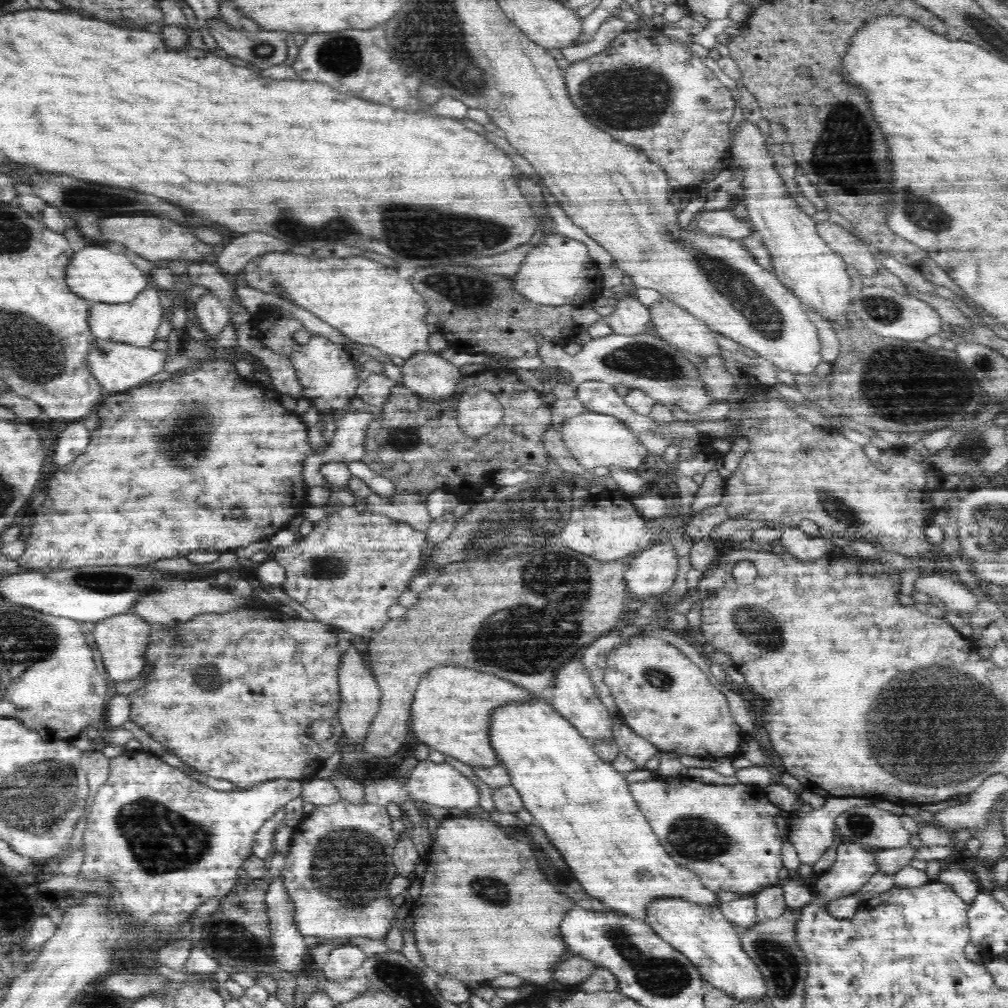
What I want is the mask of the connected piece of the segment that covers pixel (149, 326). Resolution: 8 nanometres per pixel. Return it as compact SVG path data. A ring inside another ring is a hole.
M149 284L131 302L122 304L92 303L89 314L89 326L95 338L112 340L137 347L149 347L156 340L158 328L162 324L162 305L158 288Z

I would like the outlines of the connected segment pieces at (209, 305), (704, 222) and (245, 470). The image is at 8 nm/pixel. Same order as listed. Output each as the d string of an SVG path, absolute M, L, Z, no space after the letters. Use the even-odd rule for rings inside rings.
M212 292L197 298L193 310L198 327L207 334L209 341L216 341L216 336L224 330L231 318L228 308Z
M729 208L700 212L694 216L697 221L696 228L708 235L718 235L731 239L748 238L752 236L755 228L749 220L736 218Z
M226 360L202 364L196 370L190 370L188 376L170 378L166 382L152 382L150 386L130 388L126 394L114 394L104 400L104 404L97 408L99 425L90 433L90 442L86 452L80 454L74 464L68 464L58 470L48 482L48 500L40 506L36 524L30 529L29 537L25 540L25 550L18 564L27 570L43 570L50 572L50 568L78 568L78 566L110 566L110 564L128 566L152 566L162 558L185 557L193 550L216 551L222 553L238 546L246 546L252 542L266 541L276 532L288 525L295 516L310 505L307 500L309 487L301 476L306 458L312 456L312 449L308 444L308 426L294 411L289 411L280 402L276 390L268 390L256 386L252 382L246 384L236 372L236 367ZM234 508L240 508L244 513L244 520L236 520L232 515Z

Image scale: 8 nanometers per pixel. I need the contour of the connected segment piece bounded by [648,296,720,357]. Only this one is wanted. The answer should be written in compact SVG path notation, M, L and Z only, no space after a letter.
M661 296L648 308L656 333L679 350L694 356L720 356L717 333L708 329L702 320L694 317L685 308Z

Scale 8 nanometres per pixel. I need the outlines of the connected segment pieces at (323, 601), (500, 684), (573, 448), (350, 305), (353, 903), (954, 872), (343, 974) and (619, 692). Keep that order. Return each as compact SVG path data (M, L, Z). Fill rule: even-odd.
M344 507L313 523L313 530L298 538L294 544L279 547L274 552L274 558L286 569L281 588L292 600L312 612L316 620L336 628L344 636L352 632L356 636L372 638L374 632L378 632L378 628L382 626L366 624L388 620L388 608L398 604L400 594L408 590L410 580L416 576L422 564L427 562L429 552L436 548L437 543L428 541L424 532L412 528L406 522L374 511L359 512L356 507Z
M440 666L423 674L410 708L412 728L421 743L450 755L464 764L492 768L501 764L496 751L490 748L490 712L498 704L510 704L510 700L530 700L531 696L520 686L500 680L490 674L482 674L470 668Z
M587 410L578 416L566 418L562 422L564 425L564 445L572 453L575 460L578 460L584 468L593 471L598 467L620 467L624 470L636 470L646 462L650 452L640 439L632 433L631 428L627 427L624 422L607 414L600 414Z
M270 252L258 258L252 258L243 270L248 286L266 294L284 295L284 298L318 316L330 326L346 335L350 341L375 346L391 358L401 362L414 356L414 352L430 352L431 319L428 307L422 296L412 288L408 280L398 276L397 268L380 266L372 260L354 256L354 258L324 258L312 260L306 256L288 256L282 252Z
M342 799L331 806L315 806L302 824L296 824L293 827L293 843L279 878L286 887L286 894L290 895L290 902L294 903L294 924L298 931L304 936L324 938L384 938L395 919L387 891L396 876L392 858L396 844L394 839L387 808L368 802L356 805ZM326 900L340 906L326 908Z
M961 861L942 869L934 881L943 882L949 886L968 905L979 893L979 882L974 878L972 871L969 871Z
M353 942L334 948L323 967L325 978L332 982L352 979L352 972L360 968L366 958L365 953Z
M640 633L621 640L606 658L603 682L614 697L620 717L638 736L650 741L659 751L682 756L710 760L740 756L740 746L745 735L730 715L726 697L676 646L655 637L642 637Z

